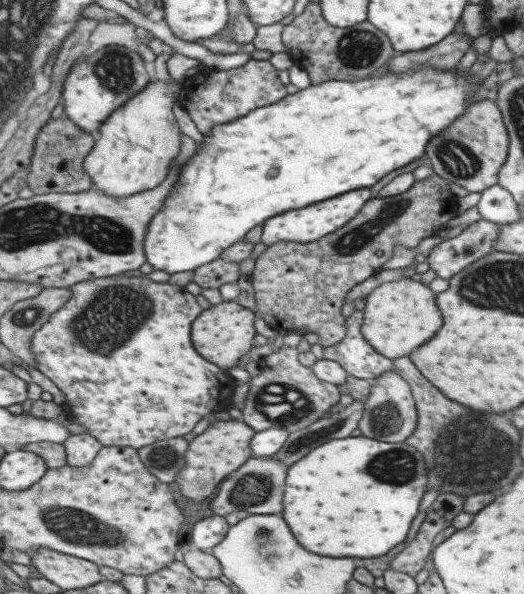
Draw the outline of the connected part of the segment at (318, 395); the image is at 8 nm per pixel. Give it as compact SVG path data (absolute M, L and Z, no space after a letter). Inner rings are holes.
M286 348L282 352L273 353L266 358L265 365L264 370L261 370L260 374L250 381L250 389L245 400L245 409L243 411L244 421L250 427L254 427L254 430L257 430L257 432L262 432L273 427L268 416L262 416L260 414L258 404L264 398L280 399L286 388L296 389L302 396L306 396L312 402L314 410L318 410L320 414L324 414L324 412L329 414L329 410L338 404L341 394L337 386L318 378L314 374L312 367L303 366L299 360L298 350L294 352L294 348Z

